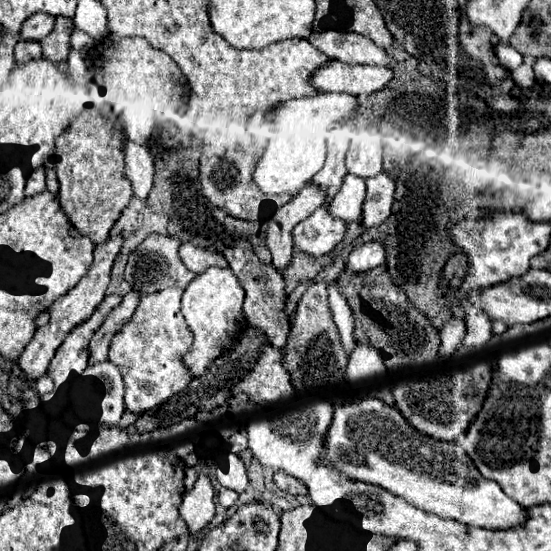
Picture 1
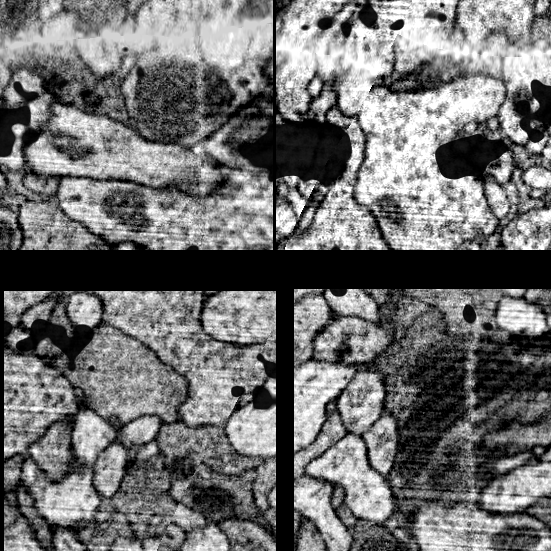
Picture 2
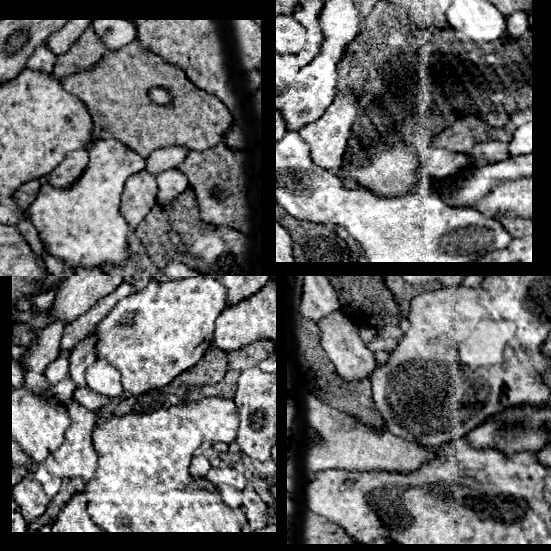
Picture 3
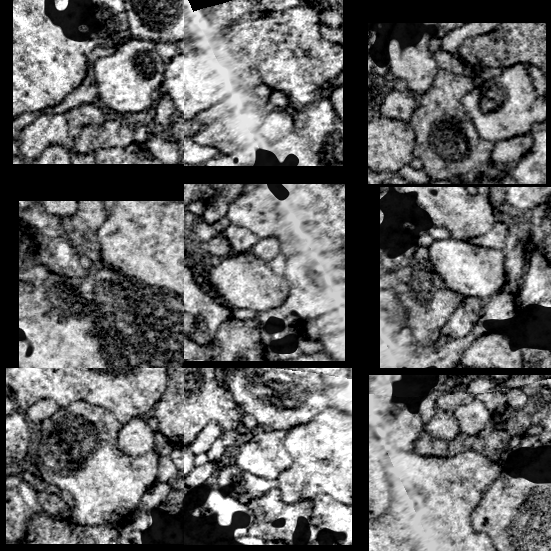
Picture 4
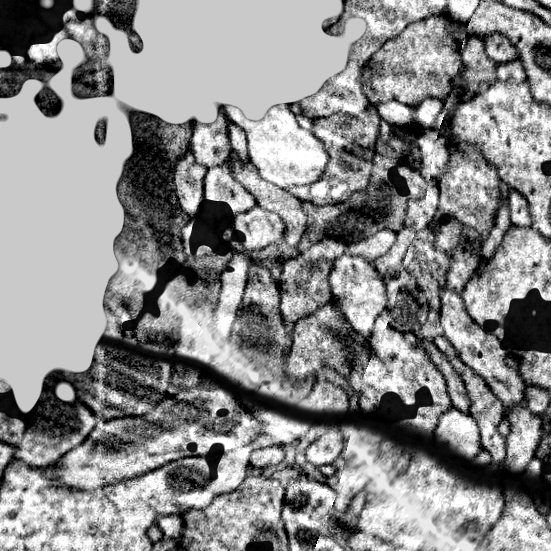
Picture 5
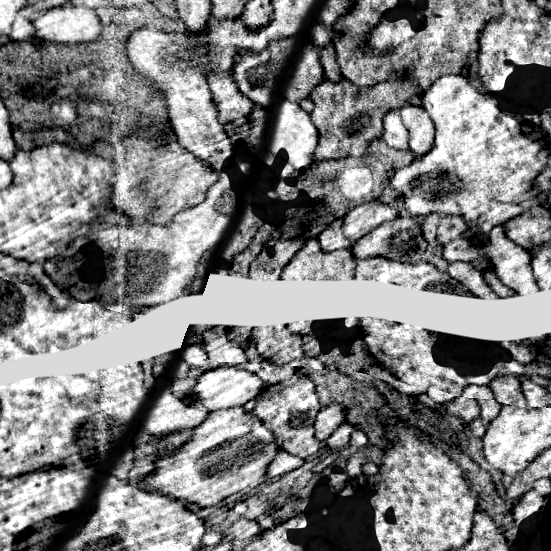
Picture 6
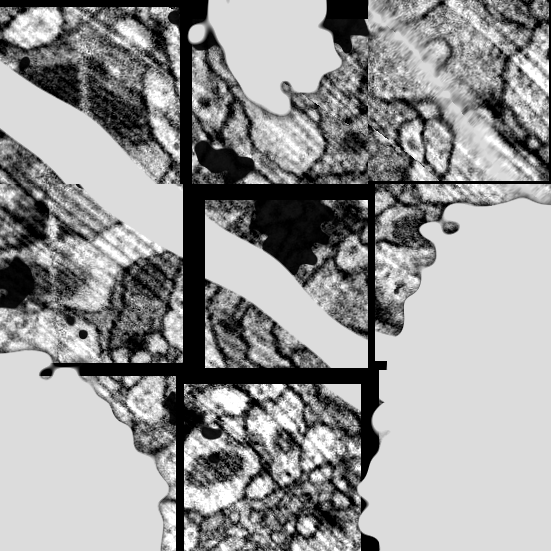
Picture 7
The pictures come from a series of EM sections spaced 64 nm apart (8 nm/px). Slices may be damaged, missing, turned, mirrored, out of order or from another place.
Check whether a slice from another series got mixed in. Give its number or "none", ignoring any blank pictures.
4

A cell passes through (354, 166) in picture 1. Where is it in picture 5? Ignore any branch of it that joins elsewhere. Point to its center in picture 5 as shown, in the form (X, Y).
(209, 130)

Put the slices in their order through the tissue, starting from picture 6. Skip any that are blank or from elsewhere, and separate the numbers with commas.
6, 7, 3, 2, 5, 1

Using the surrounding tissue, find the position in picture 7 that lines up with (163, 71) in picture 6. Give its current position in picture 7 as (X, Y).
(130, 48)

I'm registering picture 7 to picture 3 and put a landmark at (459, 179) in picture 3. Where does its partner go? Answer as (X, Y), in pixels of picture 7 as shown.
(15, 219)

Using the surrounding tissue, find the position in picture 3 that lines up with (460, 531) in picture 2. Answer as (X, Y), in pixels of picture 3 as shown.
(413, 230)

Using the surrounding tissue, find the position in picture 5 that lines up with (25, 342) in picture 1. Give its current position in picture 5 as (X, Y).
(525, 386)

